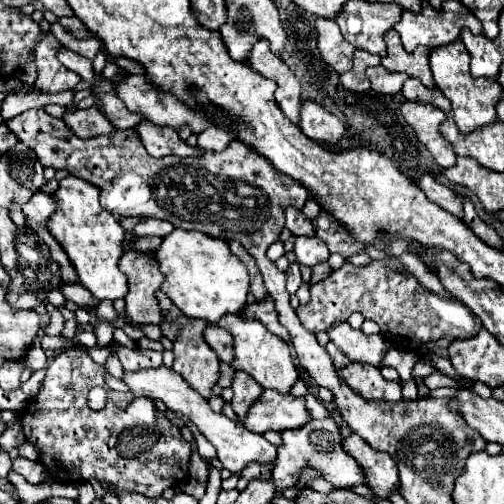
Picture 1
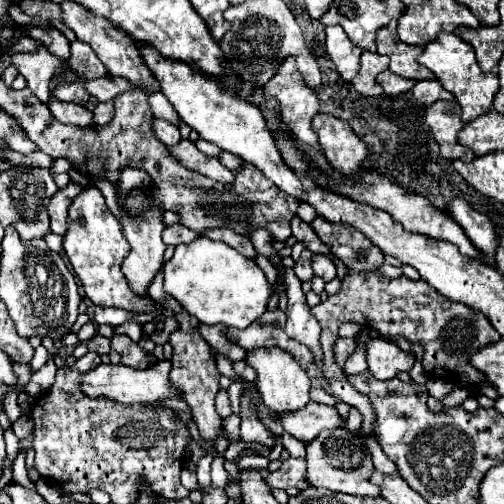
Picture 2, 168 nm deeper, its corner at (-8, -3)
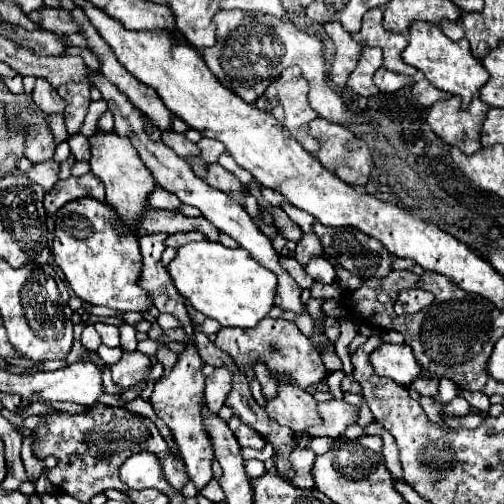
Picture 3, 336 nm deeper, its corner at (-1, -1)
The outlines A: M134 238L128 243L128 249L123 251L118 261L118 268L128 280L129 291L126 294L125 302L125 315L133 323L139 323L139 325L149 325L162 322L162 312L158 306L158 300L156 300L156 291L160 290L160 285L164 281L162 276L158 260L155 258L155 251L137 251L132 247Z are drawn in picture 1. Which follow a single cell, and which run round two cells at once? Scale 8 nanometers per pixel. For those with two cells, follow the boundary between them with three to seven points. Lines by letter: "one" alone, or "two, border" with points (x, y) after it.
A: one

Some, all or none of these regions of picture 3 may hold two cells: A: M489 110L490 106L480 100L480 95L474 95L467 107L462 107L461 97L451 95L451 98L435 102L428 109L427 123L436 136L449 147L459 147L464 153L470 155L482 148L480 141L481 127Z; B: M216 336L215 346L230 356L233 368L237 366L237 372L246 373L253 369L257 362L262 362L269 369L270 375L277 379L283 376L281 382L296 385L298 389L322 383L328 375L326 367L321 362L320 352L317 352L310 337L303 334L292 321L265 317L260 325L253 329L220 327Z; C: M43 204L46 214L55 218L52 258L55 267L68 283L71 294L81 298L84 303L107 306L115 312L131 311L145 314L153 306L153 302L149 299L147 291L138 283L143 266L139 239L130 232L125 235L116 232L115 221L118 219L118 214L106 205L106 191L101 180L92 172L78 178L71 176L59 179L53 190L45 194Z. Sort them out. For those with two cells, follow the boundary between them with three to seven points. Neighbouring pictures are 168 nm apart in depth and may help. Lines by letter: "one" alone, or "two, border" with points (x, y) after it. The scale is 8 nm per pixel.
A: one
B: one
C: two, border (105, 204), (87, 196), (74, 198), (66, 202), (55, 213), (54, 217)

